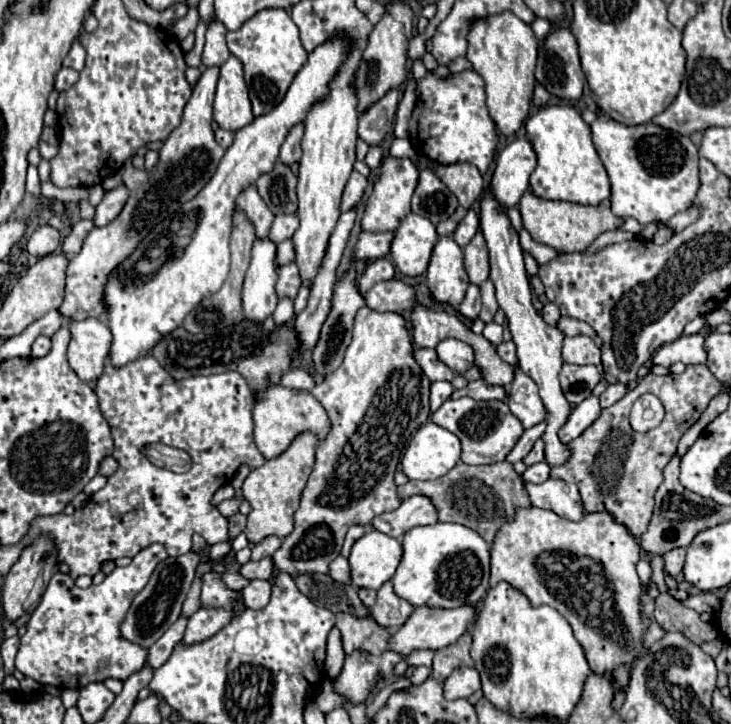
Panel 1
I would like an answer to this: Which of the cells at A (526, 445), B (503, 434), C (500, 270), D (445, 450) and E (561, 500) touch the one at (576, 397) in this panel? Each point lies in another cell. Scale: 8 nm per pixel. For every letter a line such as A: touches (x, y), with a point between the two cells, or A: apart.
A: apart
B: apart
C: touches (561, 388)
D: apart
E: apart

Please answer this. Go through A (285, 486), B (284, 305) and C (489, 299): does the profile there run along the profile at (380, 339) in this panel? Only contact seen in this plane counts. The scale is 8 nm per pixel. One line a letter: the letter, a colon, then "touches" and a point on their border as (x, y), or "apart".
A: touches (302, 492)
B: apart
C: apart

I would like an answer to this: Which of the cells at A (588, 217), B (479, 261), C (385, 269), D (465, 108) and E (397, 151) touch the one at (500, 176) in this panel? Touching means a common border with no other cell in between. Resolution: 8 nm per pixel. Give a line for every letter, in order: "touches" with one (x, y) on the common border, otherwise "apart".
A: touches (522, 195)
B: apart
C: apart
D: touches (495, 156)
E: apart

